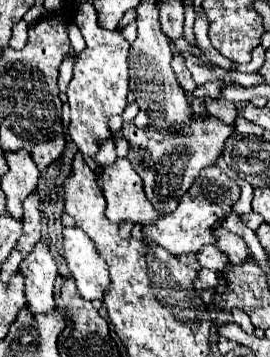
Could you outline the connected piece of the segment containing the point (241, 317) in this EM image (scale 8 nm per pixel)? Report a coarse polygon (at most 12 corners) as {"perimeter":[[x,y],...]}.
{"perimeter":[[232,309],[232,319],[242,331],[254,333],[250,317],[242,309]]}

